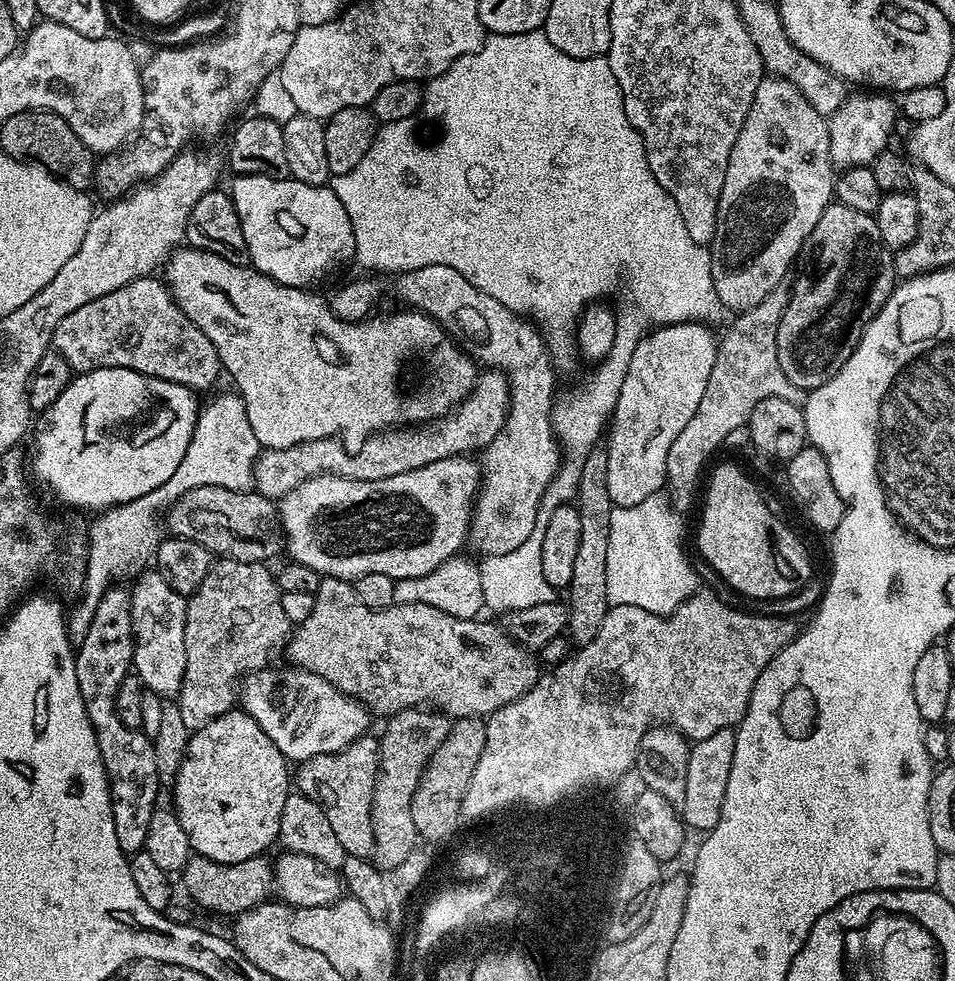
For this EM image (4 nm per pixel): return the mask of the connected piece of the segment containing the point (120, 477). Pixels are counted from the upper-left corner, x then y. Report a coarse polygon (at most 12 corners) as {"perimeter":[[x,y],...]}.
{"perimeter":[[125,368],[73,375],[30,472],[72,508],[158,490],[201,401]]}

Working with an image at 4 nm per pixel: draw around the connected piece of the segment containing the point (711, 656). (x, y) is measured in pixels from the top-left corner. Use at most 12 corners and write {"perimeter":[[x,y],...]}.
{"perimeter":[[699,590],[598,636],[486,720],[480,776],[552,804],[659,721],[735,729],[784,616]]}

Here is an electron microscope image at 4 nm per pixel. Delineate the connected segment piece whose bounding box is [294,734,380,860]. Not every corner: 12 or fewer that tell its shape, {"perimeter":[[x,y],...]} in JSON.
{"perimeter":[[380,741],[303,761],[294,784],[324,807],[345,856],[372,856]]}

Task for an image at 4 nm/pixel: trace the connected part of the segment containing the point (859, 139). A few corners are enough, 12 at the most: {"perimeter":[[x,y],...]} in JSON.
{"perimeter":[[888,94],[849,95],[828,120],[837,169],[871,165],[889,147]]}

